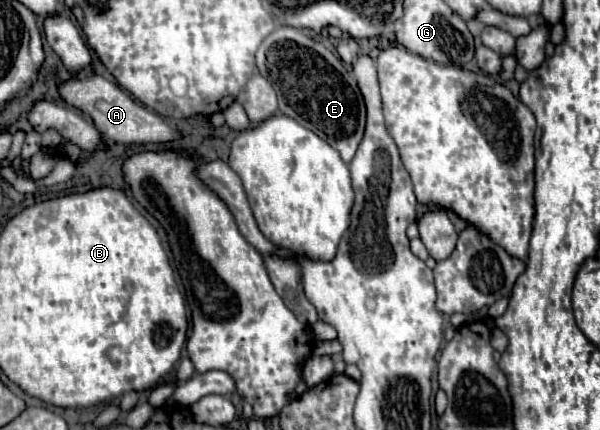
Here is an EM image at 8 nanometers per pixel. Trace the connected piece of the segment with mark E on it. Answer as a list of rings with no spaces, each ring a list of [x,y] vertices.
[[[278,26],[260,44],[256,52],[256,66],[260,74],[274,84],[280,112],[294,118],[314,134],[320,134],[320,138],[324,138],[330,146],[336,146],[340,158],[348,164],[364,136],[366,106],[356,78],[344,62],[302,30]]]

